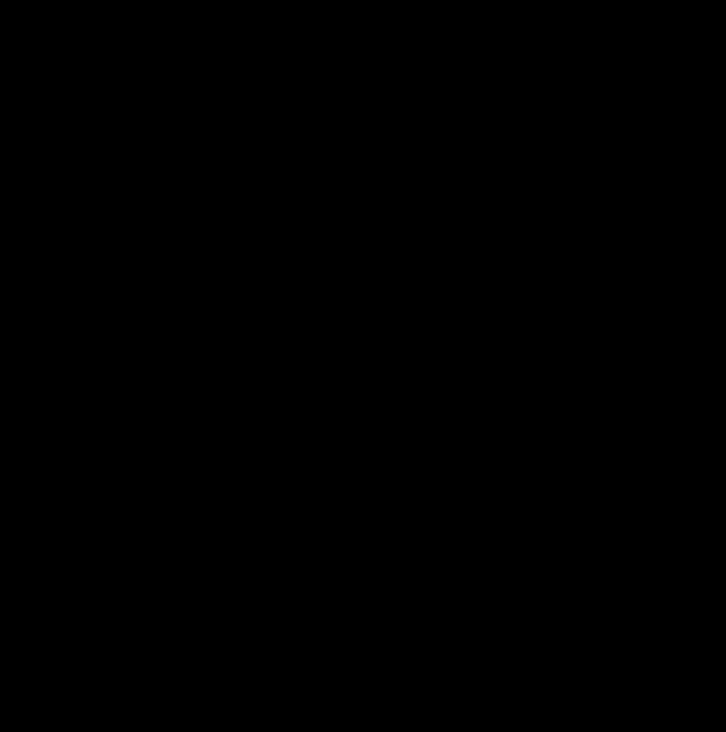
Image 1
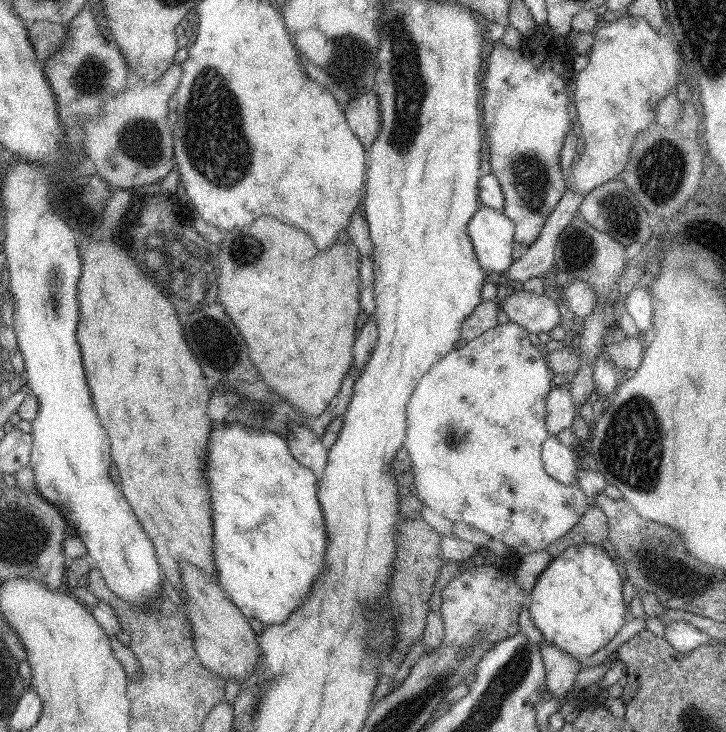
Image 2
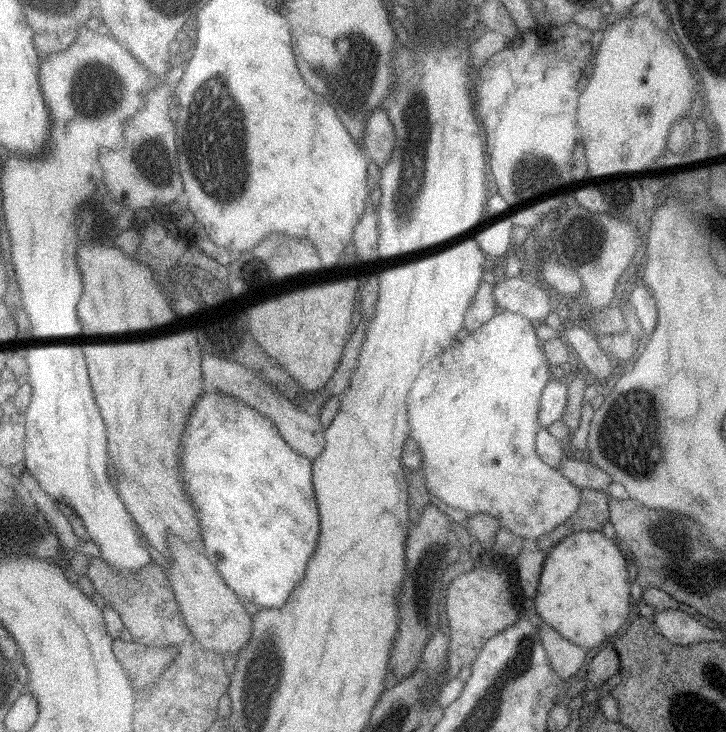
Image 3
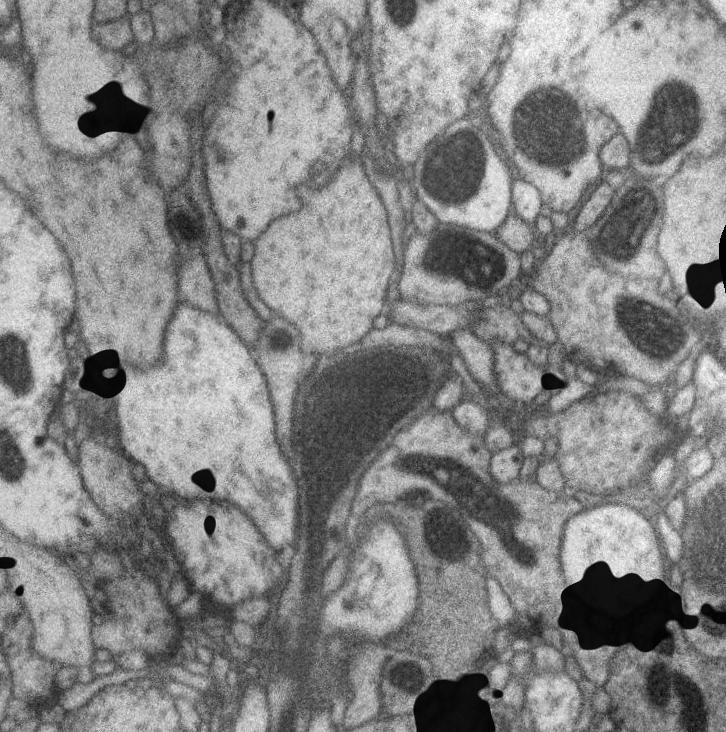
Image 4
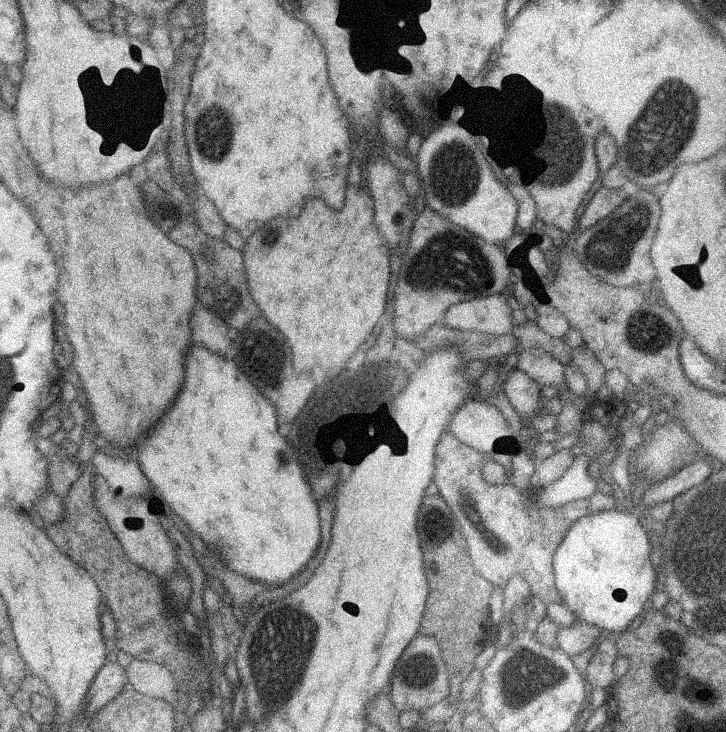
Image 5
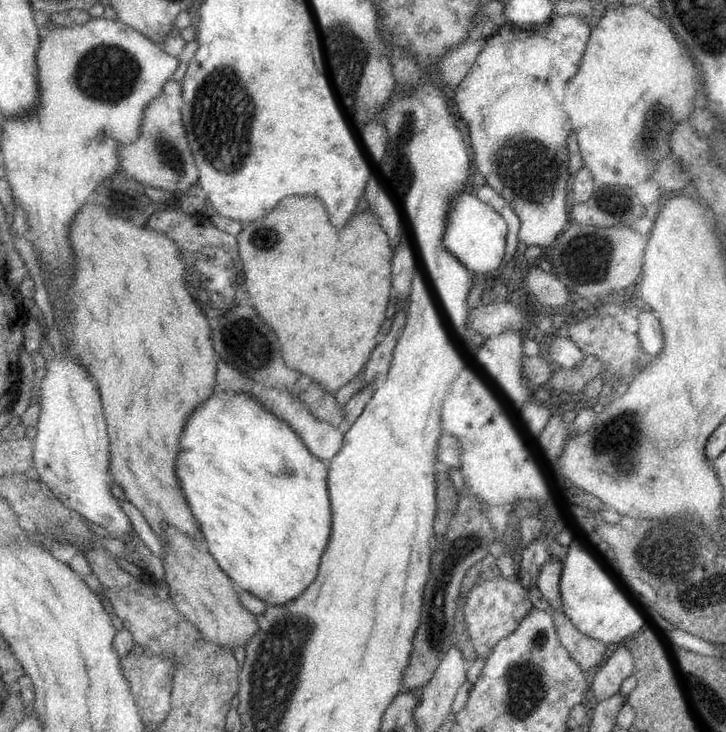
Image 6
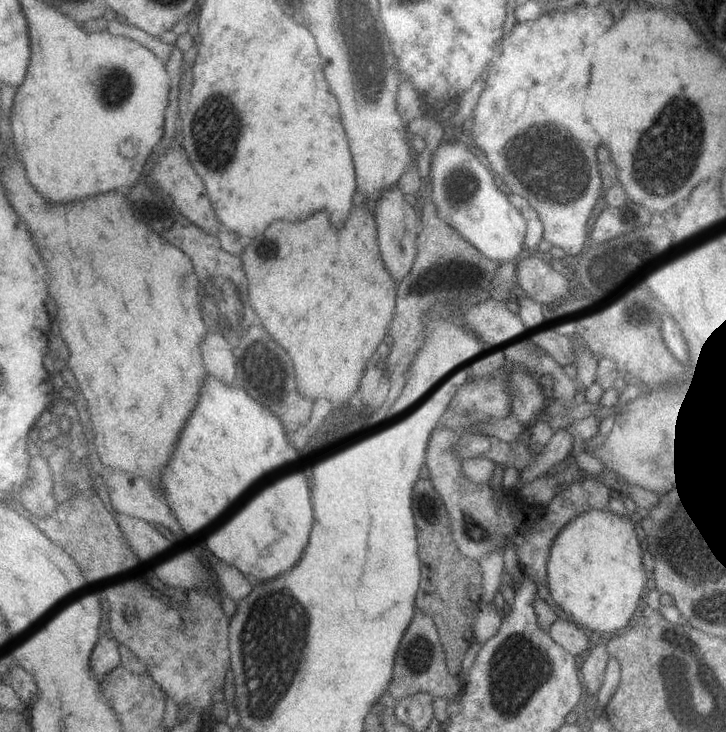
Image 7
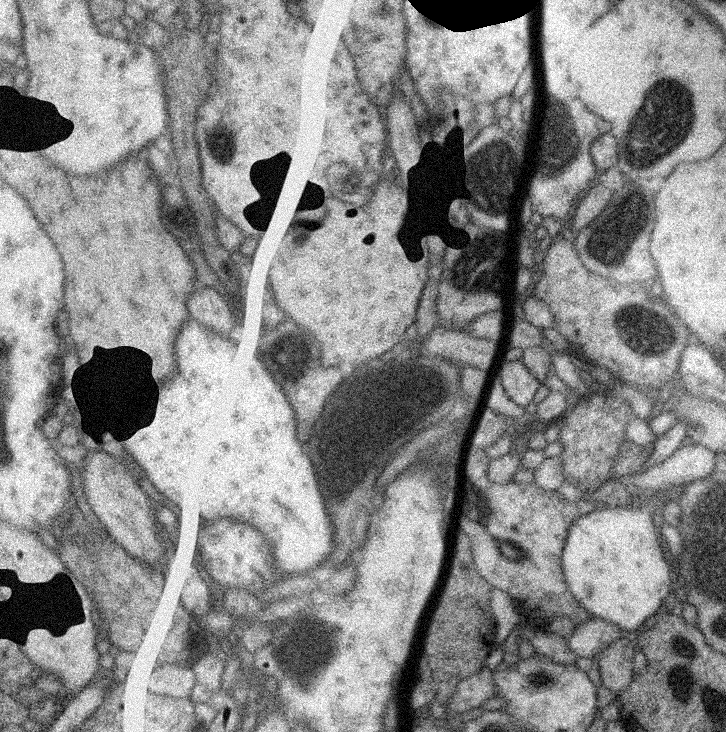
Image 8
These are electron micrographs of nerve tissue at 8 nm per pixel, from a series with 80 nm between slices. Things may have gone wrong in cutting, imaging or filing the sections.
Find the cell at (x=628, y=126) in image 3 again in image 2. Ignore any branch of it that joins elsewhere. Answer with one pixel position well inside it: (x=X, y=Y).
(x=630, y=70)

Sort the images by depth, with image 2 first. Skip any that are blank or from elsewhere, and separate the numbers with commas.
2, 3, 6, 7, 5, 8, 4

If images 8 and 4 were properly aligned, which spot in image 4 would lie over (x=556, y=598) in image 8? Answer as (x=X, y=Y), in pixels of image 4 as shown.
(x=550, y=595)

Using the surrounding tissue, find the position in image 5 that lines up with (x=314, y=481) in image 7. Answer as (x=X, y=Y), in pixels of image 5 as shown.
(x=325, y=501)

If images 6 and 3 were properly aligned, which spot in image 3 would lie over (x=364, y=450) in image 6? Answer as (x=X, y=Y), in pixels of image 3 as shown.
(x=345, y=448)

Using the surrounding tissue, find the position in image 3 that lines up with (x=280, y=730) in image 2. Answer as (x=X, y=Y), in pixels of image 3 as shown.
(x=278, y=724)

